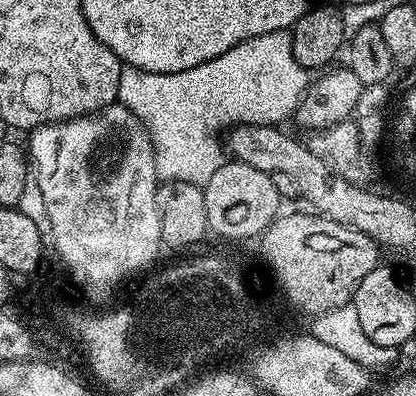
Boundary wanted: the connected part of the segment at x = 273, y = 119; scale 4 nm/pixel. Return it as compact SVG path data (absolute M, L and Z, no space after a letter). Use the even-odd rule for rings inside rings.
M288 31L272 32L271 34L263 34L255 38L247 38L239 46L235 46L231 50L227 50L227 54L219 54L219 58L211 58L211 62L203 62L203 66L195 66L191 70L179 70L175 74L155 74L147 70L139 70L128 66L122 67L119 74L119 90L117 91L117 99L123 106L127 106L130 110L145 123L145 129L148 130L150 138L153 139L153 146L157 153L157 174L162 181L182 180L183 182L191 182L192 184L204 185L211 178L211 174L215 174L215 170L219 170L219 166L223 166L227 162L227 152L223 147L223 134L228 133L230 128L236 128L238 124L271 124L280 125L281 120L285 120L294 115L297 111L297 103L305 97L305 91L308 90L311 83L310 73L306 68L301 66L295 54L293 53L293 38Z

